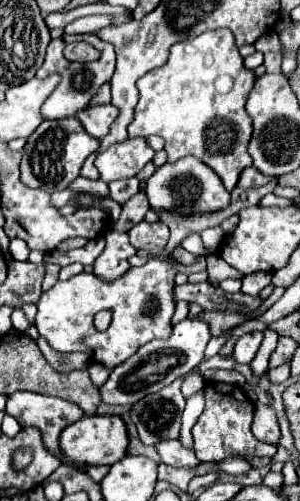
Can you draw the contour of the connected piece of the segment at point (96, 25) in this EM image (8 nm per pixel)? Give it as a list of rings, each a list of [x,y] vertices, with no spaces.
[[[85,16],[85,18],[77,18],[71,24],[67,24],[63,30],[65,34],[75,34],[75,32],[97,32],[105,26],[111,24],[109,16]]]

